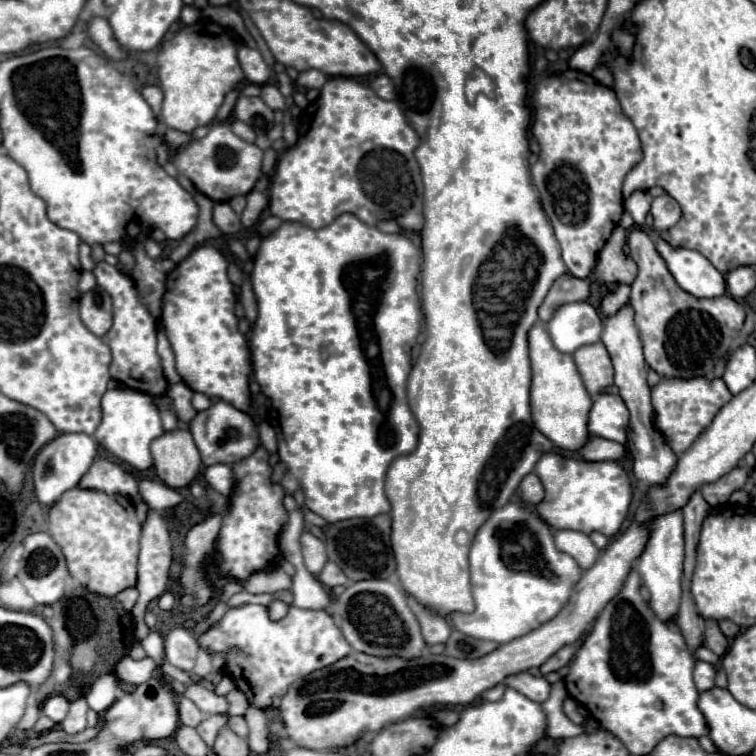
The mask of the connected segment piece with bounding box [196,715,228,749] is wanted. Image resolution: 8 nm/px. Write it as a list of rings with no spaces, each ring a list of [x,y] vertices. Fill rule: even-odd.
[[[212,715],[212,717],[204,719],[204,721],[196,727],[196,731],[198,731],[198,735],[204,739],[204,743],[212,749],[218,731],[220,731],[222,727],[226,727],[226,723],[228,723],[226,715]]]

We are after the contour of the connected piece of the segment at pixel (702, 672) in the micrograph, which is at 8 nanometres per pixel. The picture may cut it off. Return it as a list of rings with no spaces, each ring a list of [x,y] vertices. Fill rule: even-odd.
[[[696,661],[696,667],[694,667],[694,683],[698,687],[698,691],[708,691],[714,687],[714,677],[716,677],[716,671],[710,663],[706,661]]]

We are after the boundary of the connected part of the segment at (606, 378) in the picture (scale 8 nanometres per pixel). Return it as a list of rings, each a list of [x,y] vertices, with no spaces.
[[[592,343],[590,347],[580,347],[574,353],[576,367],[582,375],[582,381],[590,395],[602,393],[614,383],[614,369],[610,355],[602,343]]]

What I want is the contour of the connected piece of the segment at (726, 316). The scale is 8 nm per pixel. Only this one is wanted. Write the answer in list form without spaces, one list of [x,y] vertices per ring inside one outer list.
[[[632,231],[628,247],[630,259],[638,265],[638,275],[632,281],[630,303],[636,311],[636,327],[644,345],[646,363],[660,377],[688,379],[694,375],[710,375],[722,355],[730,349],[734,337],[740,333],[746,317],[744,307],[728,295],[698,299],[680,289],[646,231]]]

